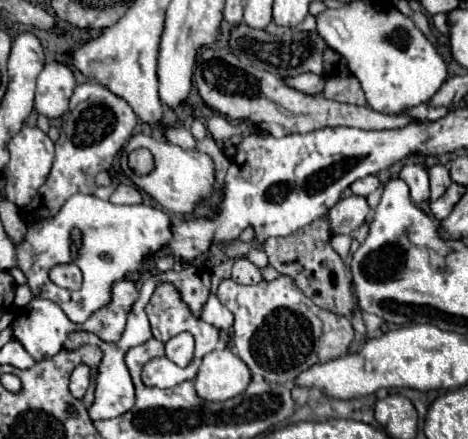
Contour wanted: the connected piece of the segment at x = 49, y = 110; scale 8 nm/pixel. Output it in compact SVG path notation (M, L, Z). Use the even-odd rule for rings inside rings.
M48 62L38 76L36 110L46 118L58 118L68 110L68 100L76 86L70 66L62 62Z

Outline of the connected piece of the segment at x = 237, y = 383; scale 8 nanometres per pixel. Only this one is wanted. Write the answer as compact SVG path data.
M232 348L208 352L202 358L194 386L198 396L210 402L222 402L238 396L250 384L252 374Z

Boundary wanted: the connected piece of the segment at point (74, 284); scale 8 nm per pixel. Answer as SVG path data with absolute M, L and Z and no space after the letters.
M56 266L50 272L50 280L62 288L78 290L82 286L82 272L78 266Z

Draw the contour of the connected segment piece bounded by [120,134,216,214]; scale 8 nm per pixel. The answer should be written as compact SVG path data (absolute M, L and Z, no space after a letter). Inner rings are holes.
M134 134L128 148L124 150L122 154L122 160L120 160L120 166L124 170L124 174L128 178L132 178L132 182L140 188L140 190L146 190L156 202L160 202L166 210L172 210L172 212L180 212L180 214L190 214L200 202L204 202L206 198L212 196L212 190L214 190L214 184L216 184L216 170L214 170L214 160L200 152L200 150L184 150L180 146L174 146L174 144L168 144L168 142L158 142L150 136L144 136L144 134ZM134 148L146 148L152 152L154 156L154 170L146 176L140 176L136 172L130 172L130 166L128 166L128 150L132 152Z

